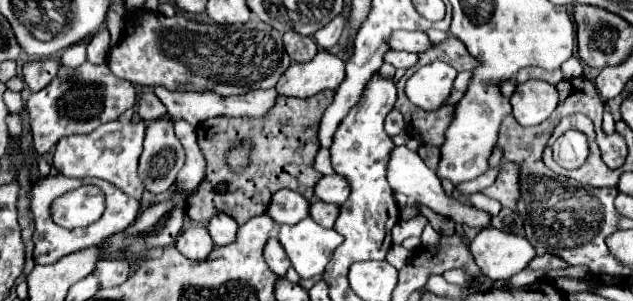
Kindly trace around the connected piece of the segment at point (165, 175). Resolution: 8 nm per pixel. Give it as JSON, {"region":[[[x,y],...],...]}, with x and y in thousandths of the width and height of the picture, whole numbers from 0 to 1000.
{"region":[[[265,382],[237,402],[227,462],[227,508],[221,522],[221,595],[237,641],[262,635],[291,548],[291,488],[275,449]]]}

